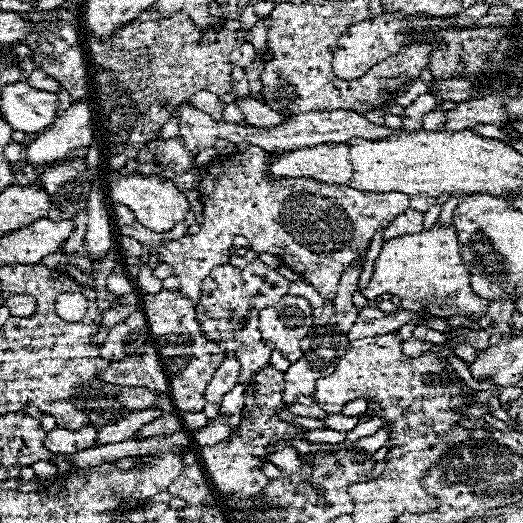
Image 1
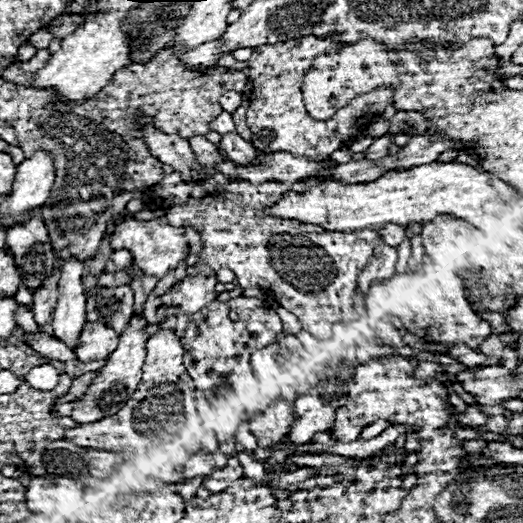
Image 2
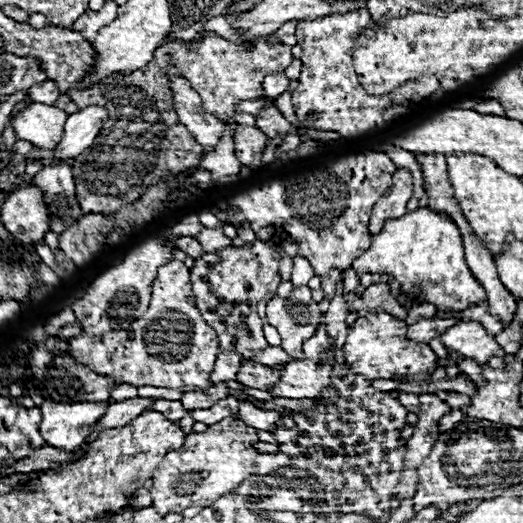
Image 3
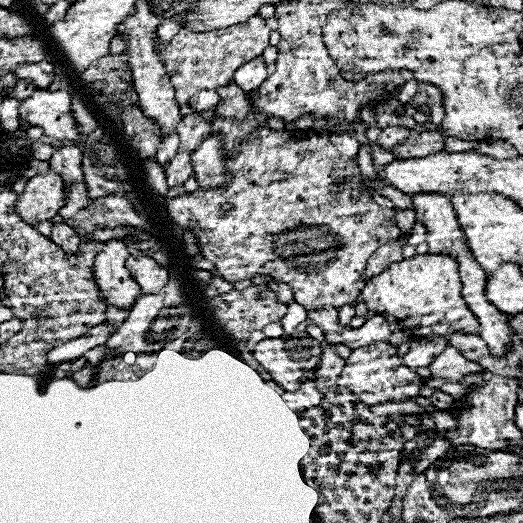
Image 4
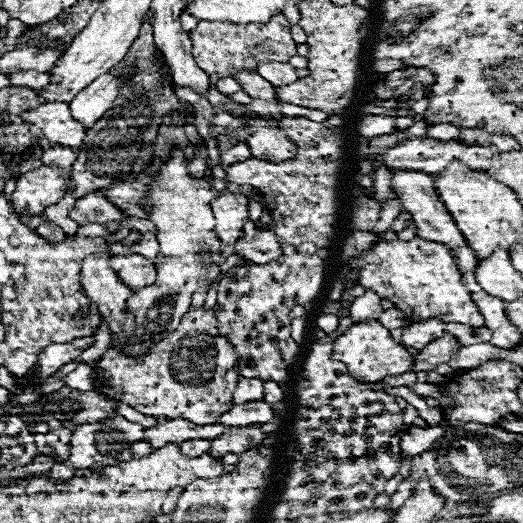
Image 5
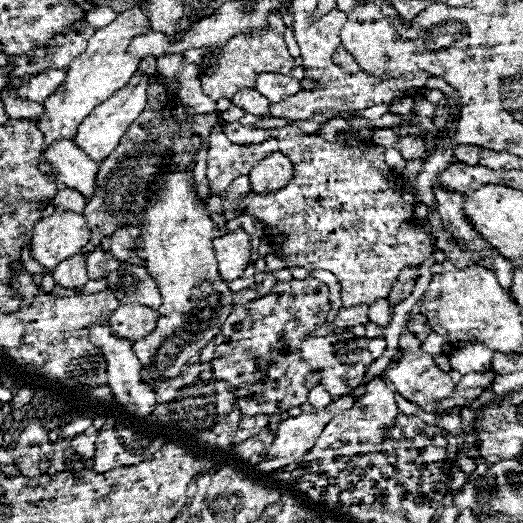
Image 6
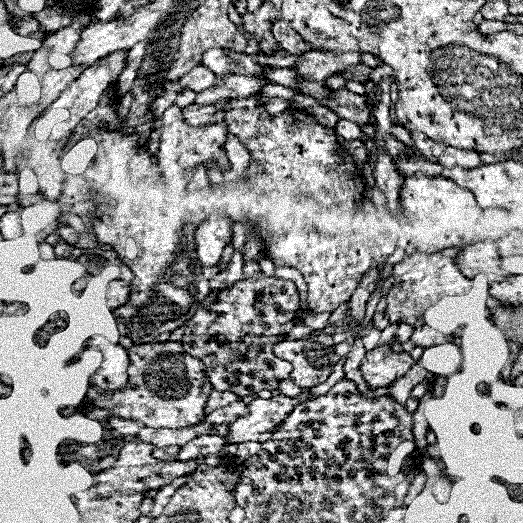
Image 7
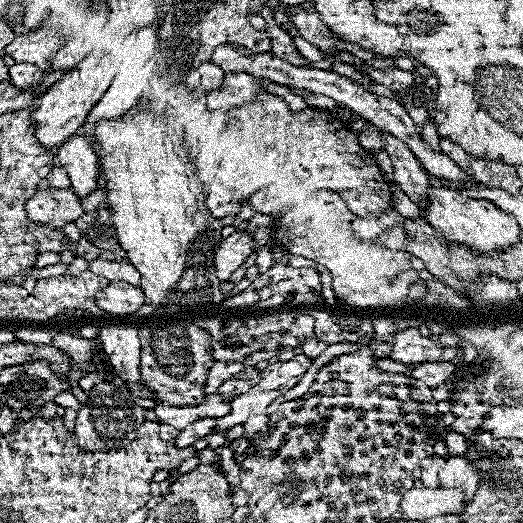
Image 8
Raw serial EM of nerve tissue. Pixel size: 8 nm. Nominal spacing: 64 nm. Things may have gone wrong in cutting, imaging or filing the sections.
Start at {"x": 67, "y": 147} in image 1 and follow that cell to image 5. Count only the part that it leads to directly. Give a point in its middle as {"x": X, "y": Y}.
{"x": 91, "y": 104}

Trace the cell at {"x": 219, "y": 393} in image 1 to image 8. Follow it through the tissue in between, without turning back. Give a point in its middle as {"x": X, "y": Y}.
{"x": 220, "y": 372}

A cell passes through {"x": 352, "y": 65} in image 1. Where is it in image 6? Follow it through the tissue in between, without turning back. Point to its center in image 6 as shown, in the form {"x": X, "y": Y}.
{"x": 512, "y": 96}

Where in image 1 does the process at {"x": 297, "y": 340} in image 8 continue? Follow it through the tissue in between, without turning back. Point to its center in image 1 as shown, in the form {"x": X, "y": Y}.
{"x": 232, "y": 298}

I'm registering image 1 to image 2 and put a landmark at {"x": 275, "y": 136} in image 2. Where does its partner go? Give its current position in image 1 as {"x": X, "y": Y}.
{"x": 293, "y": 95}

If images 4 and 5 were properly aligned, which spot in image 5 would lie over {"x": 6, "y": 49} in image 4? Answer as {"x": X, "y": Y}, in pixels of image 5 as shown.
{"x": 7, "y": 60}

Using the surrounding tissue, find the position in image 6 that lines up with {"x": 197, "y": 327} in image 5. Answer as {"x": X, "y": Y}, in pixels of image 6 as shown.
{"x": 197, "y": 375}

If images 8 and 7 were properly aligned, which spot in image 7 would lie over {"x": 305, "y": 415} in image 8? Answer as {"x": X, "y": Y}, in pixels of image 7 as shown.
{"x": 288, "y": 448}

